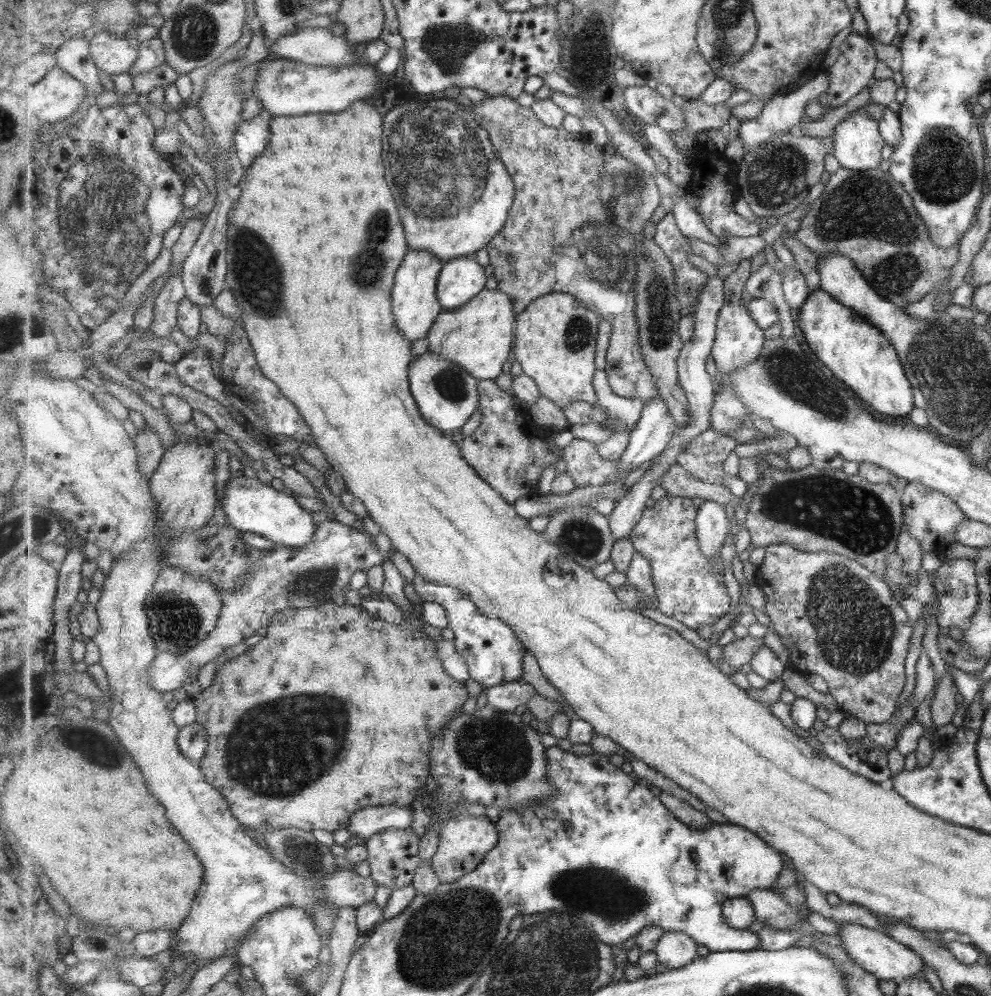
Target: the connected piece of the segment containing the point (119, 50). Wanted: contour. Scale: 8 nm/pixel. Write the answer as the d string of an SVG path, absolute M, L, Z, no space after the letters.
M99 31L90 41L97 67L110 76L127 74L139 59L138 44L115 33Z

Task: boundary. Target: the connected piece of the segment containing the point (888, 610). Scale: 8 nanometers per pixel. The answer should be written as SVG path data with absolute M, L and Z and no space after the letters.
M775 544L766 549L762 564L758 566L755 573L756 584L763 589L766 596L764 612L772 622L775 634L780 637L784 648L788 651L788 662L791 662L797 669L806 674L819 674L827 683L828 693L836 700L840 711L844 711L850 716L864 723L881 724L885 722L889 715L896 710L896 702L899 695L903 693L903 660L909 648L909 638L911 638L911 626L905 618L905 612L899 605L899 601L891 598L891 592L883 580L879 580L873 572L869 572L862 564L855 562L855 559L845 558L843 555L831 554L831 552L806 552L799 551L789 544Z

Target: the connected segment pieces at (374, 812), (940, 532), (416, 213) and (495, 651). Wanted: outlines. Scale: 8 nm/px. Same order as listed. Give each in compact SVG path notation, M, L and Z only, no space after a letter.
M377 806L362 808L350 818L348 829L352 836L369 840L374 834L390 829L406 829L413 824L413 809L410 806Z
M917 482L907 483L899 493L901 495L903 522L907 534L913 536L919 542L922 553L941 556L947 550L947 546L951 542L955 542L957 526L959 522L966 520L966 515L946 495Z
M441 95L434 98L431 102L409 102L397 106L385 116L383 160L389 162L391 154L387 180L391 182L391 190L395 190L410 248L433 253L443 262L448 262L465 255L475 256L479 250L488 248L506 225L517 192L514 178L506 163L499 158L490 132L480 125L476 115L452 98Z
M417 570L413 586L423 602L436 602L448 611L450 629L455 634L453 641L457 650L466 658L473 681L487 690L507 682L523 680L524 658L528 648L521 642L514 627L500 618L489 618L459 589L443 586L442 583L429 582Z

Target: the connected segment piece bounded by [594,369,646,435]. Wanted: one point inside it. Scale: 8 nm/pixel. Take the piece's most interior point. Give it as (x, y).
(623, 414)

